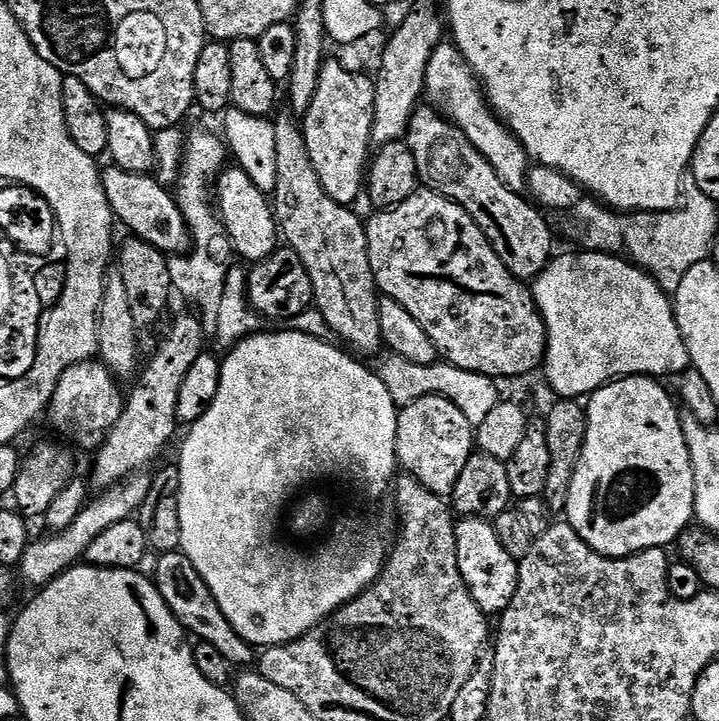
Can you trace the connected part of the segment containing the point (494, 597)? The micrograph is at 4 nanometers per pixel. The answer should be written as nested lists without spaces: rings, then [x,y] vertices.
[[[466,516],[456,520],[456,545],[458,546],[458,570],[470,590],[470,598],[486,614],[503,614],[518,594],[520,565],[506,552],[493,521],[477,516]]]

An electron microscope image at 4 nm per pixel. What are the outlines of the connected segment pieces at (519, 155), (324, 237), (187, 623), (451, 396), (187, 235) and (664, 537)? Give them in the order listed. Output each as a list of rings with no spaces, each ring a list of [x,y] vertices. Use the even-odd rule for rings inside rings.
[[[442,42],[434,50],[430,58],[430,66],[426,66],[424,90],[429,100],[437,109],[443,110],[453,124],[458,125],[462,134],[470,138],[470,142],[494,166],[498,178],[506,182],[508,188],[517,190],[525,187],[530,157],[528,151],[518,142],[518,138],[506,127],[500,117],[492,111],[484,89],[472,72],[472,67],[464,60],[462,53],[456,49],[455,43]]]
[[[275,117],[274,146],[278,150],[278,178],[274,193],[274,211],[278,221],[279,231],[286,239],[287,247],[293,248],[300,255],[312,283],[312,298],[314,306],[326,318],[333,337],[345,340],[343,343],[349,349],[360,352],[376,352],[382,348],[380,337],[380,296],[376,279],[370,266],[368,253],[368,230],[363,219],[352,213],[353,209],[347,204],[334,202],[330,194],[322,186],[318,178],[318,170],[314,170],[314,162],[310,162],[310,150],[306,150],[304,129],[299,123],[291,120],[293,117]]]
[[[166,552],[159,557],[156,564],[156,576],[154,583],[162,594],[166,606],[176,615],[178,622],[183,626],[185,632],[191,634],[197,641],[210,643],[226,658],[232,666],[248,666],[257,659],[258,652],[253,645],[246,643],[241,636],[230,626],[226,614],[222,614],[222,606],[218,606],[216,597],[206,586],[202,574],[194,570],[194,562],[186,558],[183,552]]]
[[[395,354],[389,357],[389,360],[378,368],[378,375],[386,390],[390,390],[390,398],[394,398],[397,409],[410,406],[410,402],[418,402],[418,398],[441,396],[454,402],[454,406],[458,406],[458,409],[462,410],[470,423],[475,426],[481,424],[490,414],[490,410],[494,410],[494,406],[498,406],[502,399],[502,393],[496,389],[497,381],[493,377],[462,370],[447,362],[418,366],[414,362],[406,362],[406,358]]]
[[[115,166],[103,169],[102,179],[104,181],[104,193],[108,196],[108,207],[111,215],[116,216],[129,228],[133,237],[146,241],[158,251],[165,254],[184,254],[193,247],[193,236],[188,229],[183,214],[177,204],[177,197],[165,185],[161,184],[155,175],[142,172],[127,172]]]
[[[622,376],[604,384],[586,400],[588,425],[568,484],[570,494],[564,512],[568,525],[603,556],[619,558],[648,548],[667,549],[668,544],[679,541],[696,514],[694,470],[680,425],[681,409],[673,393],[671,396],[660,384],[650,376]]]

